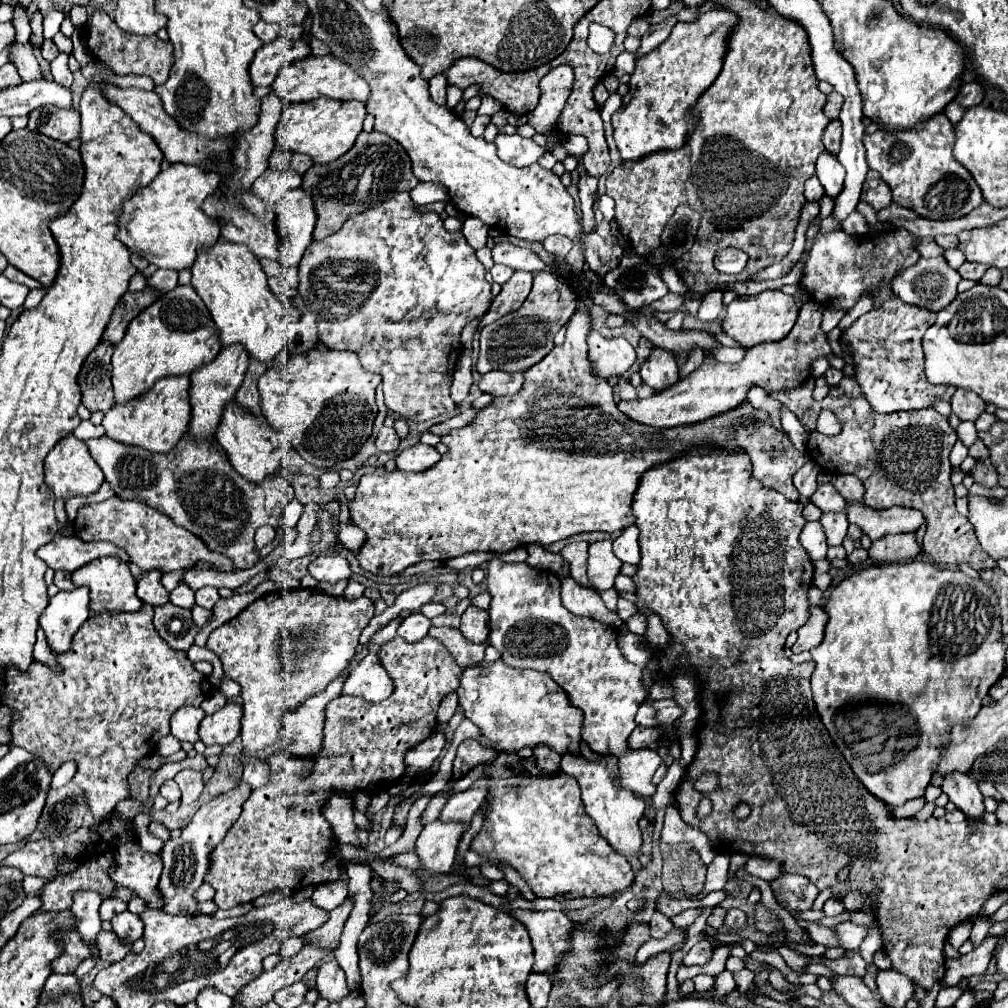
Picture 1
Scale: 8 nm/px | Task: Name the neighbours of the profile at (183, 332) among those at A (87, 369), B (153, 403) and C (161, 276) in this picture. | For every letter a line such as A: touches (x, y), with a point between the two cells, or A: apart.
A: touches (111, 362)
B: touches (151, 390)
C: touches (171, 288)

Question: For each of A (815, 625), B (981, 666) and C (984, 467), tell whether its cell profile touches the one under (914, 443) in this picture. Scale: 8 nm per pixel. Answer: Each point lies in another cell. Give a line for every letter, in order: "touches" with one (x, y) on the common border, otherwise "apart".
A: apart
B: touches (940, 566)
C: apart

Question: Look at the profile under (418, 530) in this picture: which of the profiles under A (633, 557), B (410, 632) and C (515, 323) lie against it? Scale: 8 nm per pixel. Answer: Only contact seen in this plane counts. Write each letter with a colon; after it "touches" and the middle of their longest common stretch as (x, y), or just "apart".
A: touches (626, 527)
B: apart
C: touches (540, 359)

